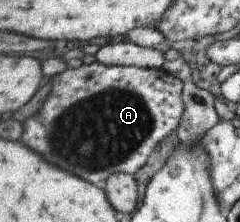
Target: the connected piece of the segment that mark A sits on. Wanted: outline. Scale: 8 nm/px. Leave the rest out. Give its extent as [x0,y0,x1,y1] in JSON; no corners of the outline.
[23,62,185,186]

